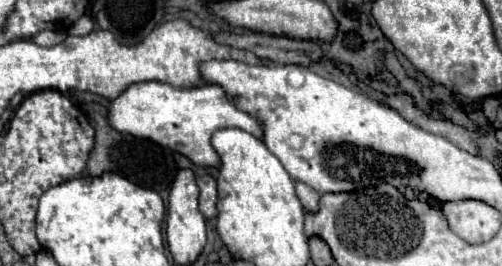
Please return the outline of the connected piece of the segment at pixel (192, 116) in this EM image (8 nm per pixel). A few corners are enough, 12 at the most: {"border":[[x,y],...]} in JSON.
{"border":[[130,85],[110,101],[120,133],[220,167],[214,131],[258,139],[262,121],[220,85]]}

